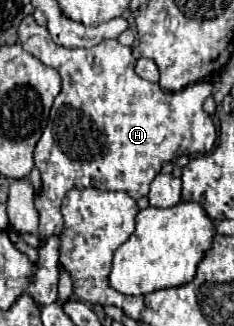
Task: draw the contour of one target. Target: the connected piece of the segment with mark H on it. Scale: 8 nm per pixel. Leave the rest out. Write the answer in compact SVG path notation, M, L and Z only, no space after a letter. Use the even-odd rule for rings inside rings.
M26 16L18 28L18 40L46 66L52 66L62 76L62 92L56 96L46 130L34 150L34 166L42 174L42 194L34 200L40 214L40 236L60 234L60 202L70 188L94 186L100 190L124 190L134 200L150 192L150 182L160 174L164 162L172 162L184 154L200 154L214 148L216 126L204 112L204 100L216 92L212 82L196 82L178 92L166 92L158 84L142 80L134 72L132 48L116 40L102 40L92 48L64 48L54 44L46 26L38 26L32 16ZM78 114L84 122L78 124Z

